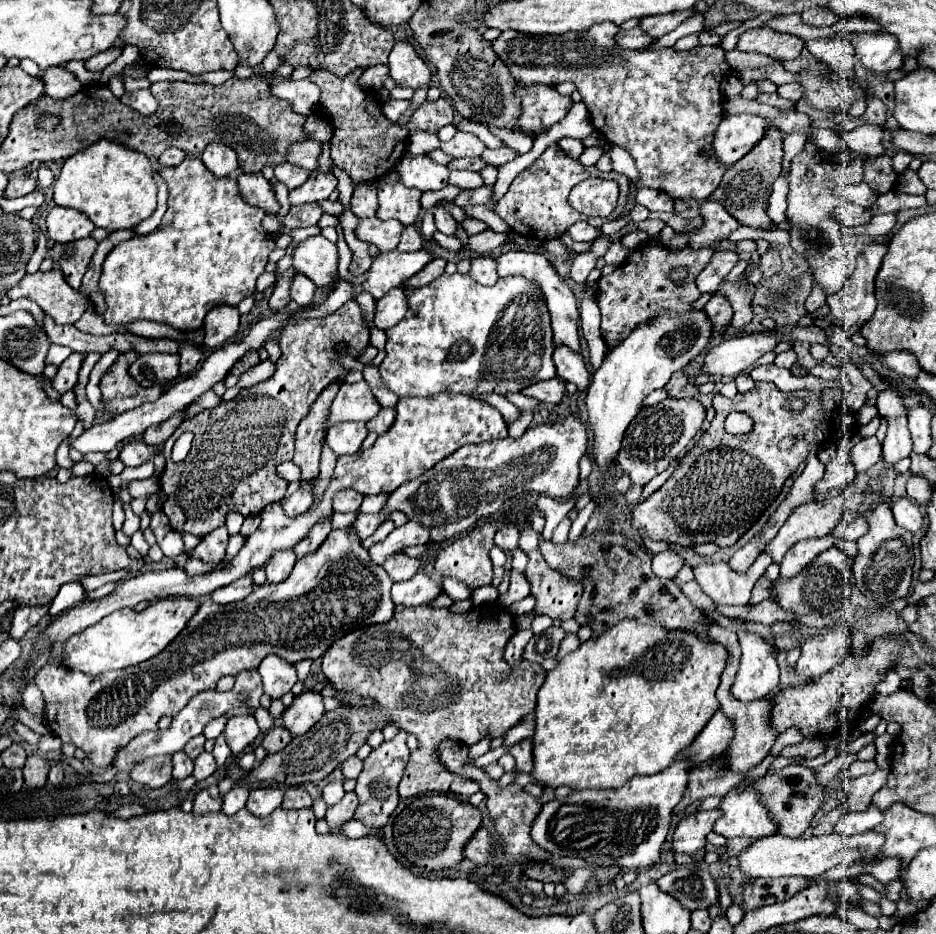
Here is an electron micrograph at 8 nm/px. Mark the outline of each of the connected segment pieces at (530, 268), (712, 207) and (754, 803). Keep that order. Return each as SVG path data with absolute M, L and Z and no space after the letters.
M510 250L496 258L498 262L498 274L500 276L524 276L528 282L532 282L536 288L542 290L546 298L546 306L550 310L552 318L552 330L554 330L554 342L556 344L568 344L572 348L580 348L578 342L578 308L576 308L576 296L570 290L570 286L558 276L552 262L546 260L540 252L526 252L526 250Z
M706 200L700 206L700 216L704 218L702 230L690 240L690 248L694 248L694 250L706 248L706 246L714 246L720 240L726 240L728 234L740 226L738 220L732 218L724 210L724 206L720 206L718 202Z
M734 786L722 796L718 810L722 810L722 816L714 824L714 832L724 838L744 836L756 840L776 834L776 824L772 824L768 810L758 802L756 792L752 790L740 790Z

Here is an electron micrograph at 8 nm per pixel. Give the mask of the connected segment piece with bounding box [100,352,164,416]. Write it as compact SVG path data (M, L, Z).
M134 352L120 354L120 358L108 368L108 372L100 380L104 410L110 416L118 416L144 402L152 402L164 394L164 386L144 388L144 386L136 384L136 380L128 374L128 366L136 358L138 358L138 354L134 354Z

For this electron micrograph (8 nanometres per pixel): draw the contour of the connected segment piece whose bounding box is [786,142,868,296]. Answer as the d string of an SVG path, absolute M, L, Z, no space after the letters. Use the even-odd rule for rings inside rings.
M806 142L800 154L792 158L790 172L786 174L786 180L790 186L788 208L786 208L786 222L790 224L786 228L786 232L790 234L790 248L810 264L814 280L824 290L826 296L840 292L850 272L848 250L844 246L846 236L842 234L842 222L834 216L834 210L846 202L834 194L834 188L840 184L862 182L866 160L868 156L862 156L852 150L836 154L836 152L826 152L824 148L818 148L814 142ZM830 156L842 158L844 168L838 168L834 160L824 162Z

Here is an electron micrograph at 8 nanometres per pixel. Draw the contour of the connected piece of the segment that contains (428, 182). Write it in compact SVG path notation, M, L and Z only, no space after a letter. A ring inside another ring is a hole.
M416 156L416 158L402 158L396 166L402 184L408 188L418 188L420 192L434 192L448 184L450 170L446 166L440 166L432 162L428 156Z

